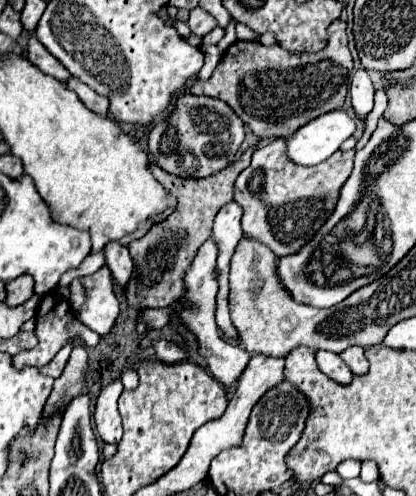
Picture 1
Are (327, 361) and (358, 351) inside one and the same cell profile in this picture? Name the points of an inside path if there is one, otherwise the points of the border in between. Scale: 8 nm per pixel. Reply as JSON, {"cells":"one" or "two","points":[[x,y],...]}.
{"cells":"two","points":[[340,355],[342,357],[342,360],[346,362],[347,367],[350,367],[350,370],[353,372],[353,375]]}

